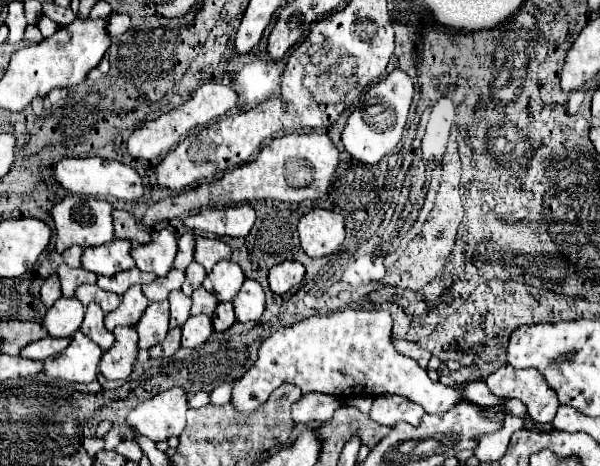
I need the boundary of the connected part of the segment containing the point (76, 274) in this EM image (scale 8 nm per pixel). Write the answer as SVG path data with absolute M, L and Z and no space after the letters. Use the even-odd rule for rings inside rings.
M60 265L58 267L58 277L60 277L60 283L62 283L62 295L64 297L74 297L74 291L78 289L78 285L84 285L84 283L96 283L96 275L78 267L78 269L72 269L68 265Z

